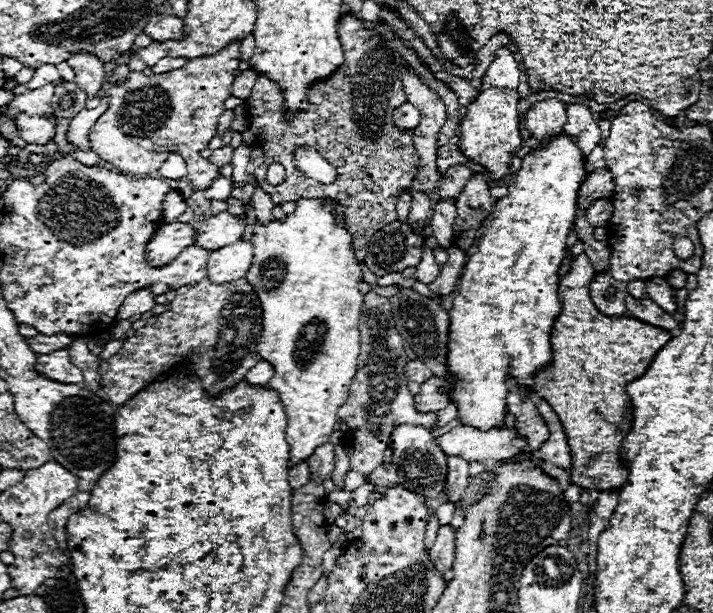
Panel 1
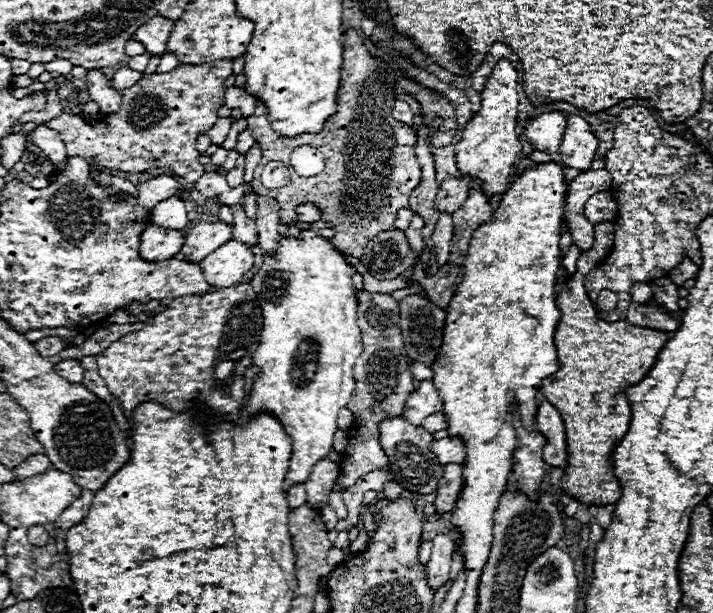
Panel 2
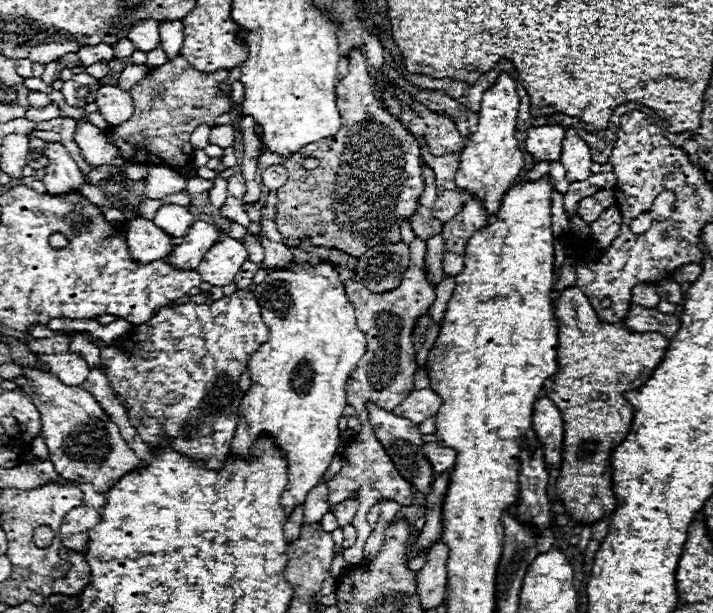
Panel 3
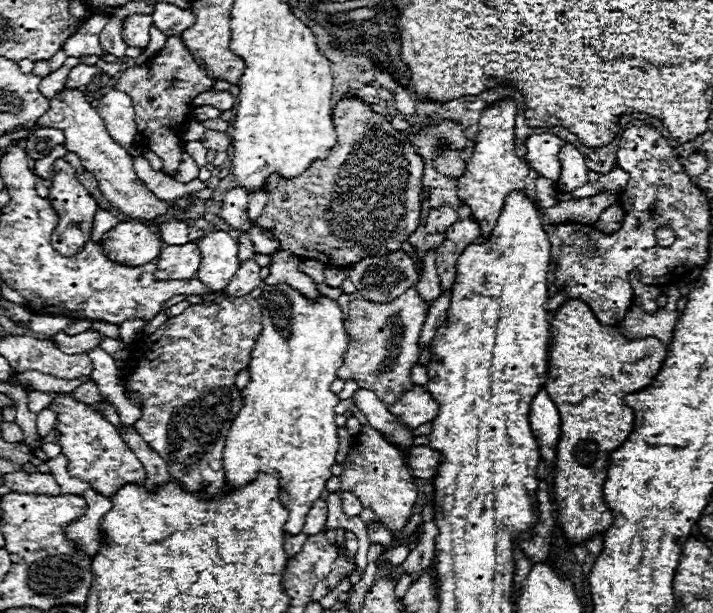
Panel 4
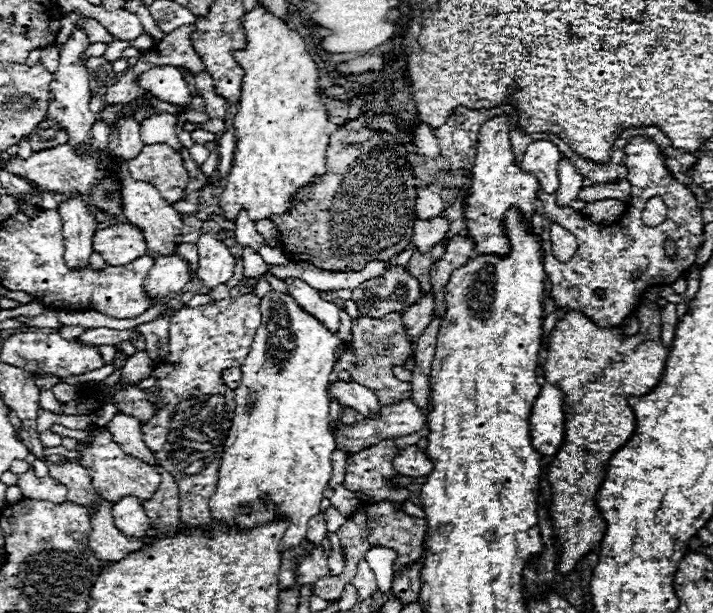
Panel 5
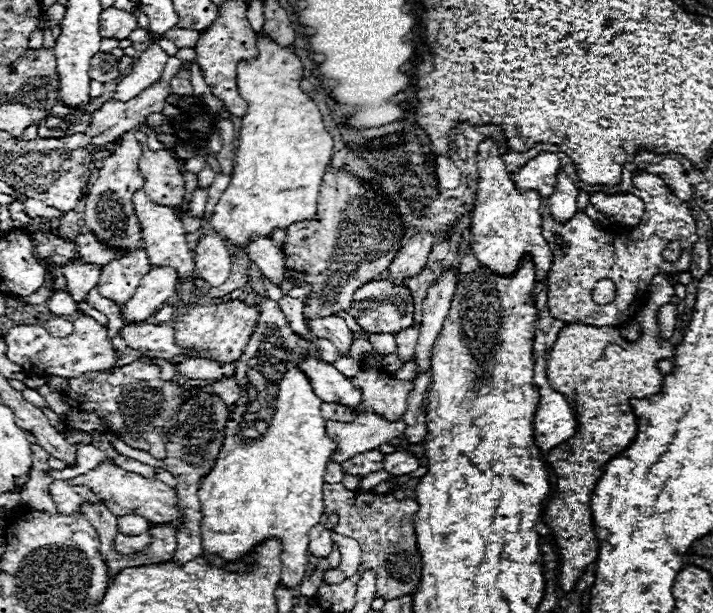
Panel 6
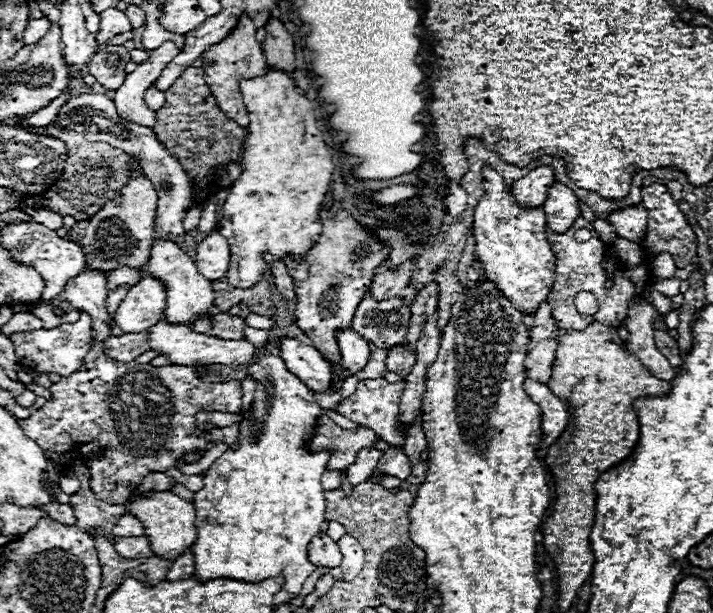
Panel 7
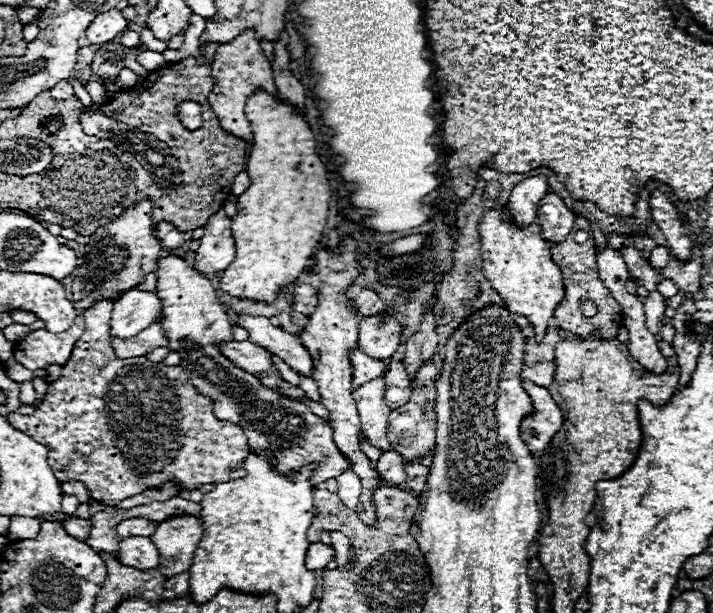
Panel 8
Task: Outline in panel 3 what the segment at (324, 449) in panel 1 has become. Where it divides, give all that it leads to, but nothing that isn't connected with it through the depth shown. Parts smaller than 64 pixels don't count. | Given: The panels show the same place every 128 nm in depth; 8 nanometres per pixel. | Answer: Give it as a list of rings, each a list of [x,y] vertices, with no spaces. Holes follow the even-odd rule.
[[[322,476],[322,482],[304,500],[304,520],[306,522],[320,522],[320,518],[330,510],[328,504],[328,488],[326,488],[326,478]]]

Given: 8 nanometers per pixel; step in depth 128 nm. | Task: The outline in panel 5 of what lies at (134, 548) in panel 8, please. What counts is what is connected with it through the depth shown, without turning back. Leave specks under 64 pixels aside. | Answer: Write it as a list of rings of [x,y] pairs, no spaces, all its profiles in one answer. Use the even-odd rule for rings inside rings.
[[[104,500],[98,512],[94,512],[90,518],[92,532],[90,532],[90,538],[86,538],[86,544],[98,560],[122,560],[128,552],[138,550],[142,546],[142,542],[128,540],[114,526],[114,520],[110,516],[110,506],[114,504]]]

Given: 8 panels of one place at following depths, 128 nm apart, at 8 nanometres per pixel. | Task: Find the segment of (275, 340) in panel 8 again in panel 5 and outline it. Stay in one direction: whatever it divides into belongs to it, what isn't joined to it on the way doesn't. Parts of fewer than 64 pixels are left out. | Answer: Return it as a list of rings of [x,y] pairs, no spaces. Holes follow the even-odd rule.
[[[334,382],[330,384],[330,392],[328,392],[336,402],[340,402],[342,406],[348,406],[356,412],[360,412],[362,416],[366,414],[378,414],[380,410],[380,402],[376,398],[376,394],[356,382]]]

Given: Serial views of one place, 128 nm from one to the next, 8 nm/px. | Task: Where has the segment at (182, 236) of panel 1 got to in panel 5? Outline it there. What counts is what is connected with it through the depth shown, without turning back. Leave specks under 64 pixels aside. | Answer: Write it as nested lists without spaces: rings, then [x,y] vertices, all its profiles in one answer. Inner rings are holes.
[[[114,224],[94,234],[92,246],[102,254],[106,264],[124,266],[148,254],[148,246],[140,228],[132,224]]]

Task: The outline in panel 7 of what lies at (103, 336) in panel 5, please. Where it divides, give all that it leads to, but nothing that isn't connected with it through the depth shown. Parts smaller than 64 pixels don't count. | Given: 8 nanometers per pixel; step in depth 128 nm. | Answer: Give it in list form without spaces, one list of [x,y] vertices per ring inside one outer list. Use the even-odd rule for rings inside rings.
[[[158,322],[148,330],[150,350],[170,358],[176,366],[198,366],[198,364],[248,364],[254,356],[254,346],[248,340],[220,340],[214,336],[192,332],[190,326],[178,324],[170,326],[168,322]]]

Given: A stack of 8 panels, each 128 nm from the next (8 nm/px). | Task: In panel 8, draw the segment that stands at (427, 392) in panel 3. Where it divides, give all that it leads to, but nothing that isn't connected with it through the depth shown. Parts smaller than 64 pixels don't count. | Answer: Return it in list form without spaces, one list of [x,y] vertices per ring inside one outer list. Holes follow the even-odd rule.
[[[166,254],[158,260],[156,292],[162,298],[162,328],[170,340],[168,348],[180,352],[180,366],[188,370],[190,382],[208,398],[214,400],[214,416],[238,424],[254,450],[264,450],[278,472],[298,470],[310,462],[318,462],[312,474],[312,484],[318,486],[328,478],[342,474],[350,462],[340,454],[332,438],[332,428],[324,418],[312,414],[302,402],[294,402],[258,384],[258,378],[236,368],[218,352],[218,342],[232,340],[232,322],[220,304],[212,282],[196,272],[176,254]]]

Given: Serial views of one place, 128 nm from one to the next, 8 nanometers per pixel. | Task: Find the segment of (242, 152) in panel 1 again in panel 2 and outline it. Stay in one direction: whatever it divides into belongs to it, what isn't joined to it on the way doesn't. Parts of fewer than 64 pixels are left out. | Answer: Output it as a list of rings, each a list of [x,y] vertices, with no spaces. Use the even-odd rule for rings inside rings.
[[[240,154],[238,160],[236,160],[236,166],[232,170],[228,170],[228,174],[226,174],[226,180],[228,180],[228,184],[232,188],[244,184],[244,180],[242,180],[242,176],[244,176],[244,160],[246,160],[246,154]]]

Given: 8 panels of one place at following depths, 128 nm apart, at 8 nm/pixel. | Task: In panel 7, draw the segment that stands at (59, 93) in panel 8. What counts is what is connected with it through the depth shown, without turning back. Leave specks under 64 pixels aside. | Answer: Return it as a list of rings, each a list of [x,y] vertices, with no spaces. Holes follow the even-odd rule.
[[[66,92],[66,94],[58,96],[58,98],[56,98],[52,104],[48,104],[46,108],[42,108],[42,110],[30,114],[30,116],[28,116],[28,124],[30,124],[30,126],[36,126],[36,124],[38,124],[38,126],[48,126],[48,124],[54,120],[58,108],[60,108],[68,98],[70,98],[70,94]]]

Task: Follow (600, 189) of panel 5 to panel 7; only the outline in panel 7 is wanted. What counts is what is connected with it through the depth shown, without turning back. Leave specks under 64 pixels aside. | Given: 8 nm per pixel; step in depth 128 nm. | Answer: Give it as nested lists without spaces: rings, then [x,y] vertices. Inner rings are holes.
[[[636,204],[636,206],[628,206],[622,210],[614,210],[606,216],[606,220],[616,228],[616,234],[626,238],[626,240],[634,240],[640,242],[646,234],[646,208],[644,204]]]

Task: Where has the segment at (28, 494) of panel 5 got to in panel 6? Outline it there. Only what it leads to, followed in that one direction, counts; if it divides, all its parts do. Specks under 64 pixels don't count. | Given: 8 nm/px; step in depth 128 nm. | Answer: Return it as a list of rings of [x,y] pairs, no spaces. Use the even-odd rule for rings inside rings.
[[[54,480],[48,486],[48,494],[54,498],[54,504],[58,506],[58,512],[72,514],[80,512],[80,502],[82,500],[96,500],[96,494],[88,486],[72,486],[64,480]]]

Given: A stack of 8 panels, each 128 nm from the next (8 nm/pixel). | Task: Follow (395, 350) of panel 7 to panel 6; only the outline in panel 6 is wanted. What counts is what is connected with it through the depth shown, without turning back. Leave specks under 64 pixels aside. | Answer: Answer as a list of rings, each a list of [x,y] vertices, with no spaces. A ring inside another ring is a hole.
[[[408,326],[406,330],[400,330],[396,334],[396,344],[398,344],[398,356],[402,362],[410,360],[412,354],[414,354],[414,348],[416,348],[416,340],[418,340],[418,332],[420,332],[420,326]]]

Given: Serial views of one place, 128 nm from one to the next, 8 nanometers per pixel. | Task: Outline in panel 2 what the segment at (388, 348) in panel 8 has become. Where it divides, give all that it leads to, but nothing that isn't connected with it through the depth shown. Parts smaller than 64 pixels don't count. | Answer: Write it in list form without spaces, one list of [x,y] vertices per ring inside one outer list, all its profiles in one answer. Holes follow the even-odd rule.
[[[386,230],[372,238],[364,250],[362,264],[376,280],[390,280],[406,272],[414,262],[414,250],[402,230]]]

